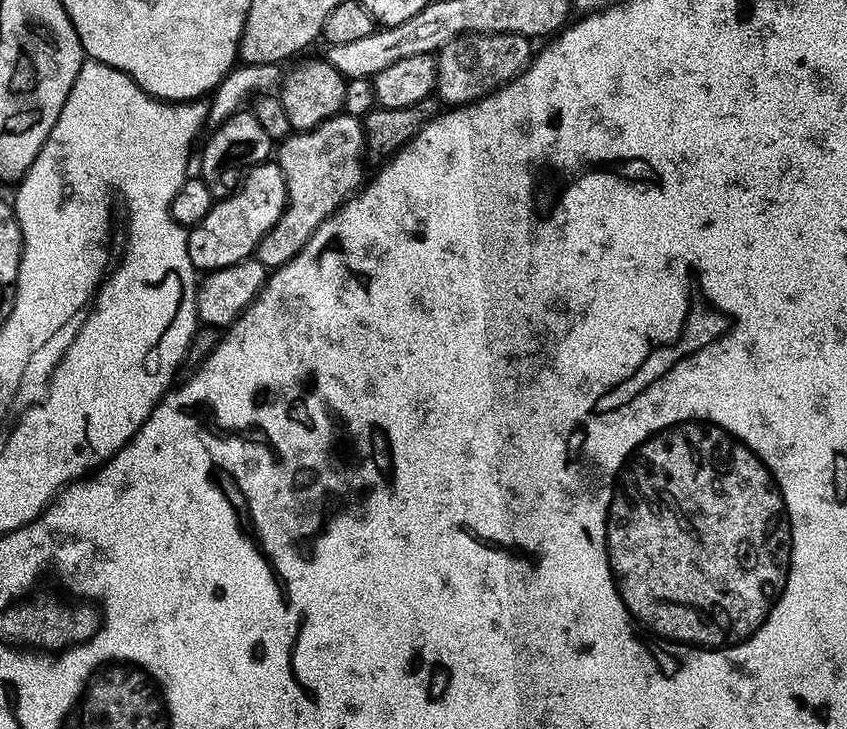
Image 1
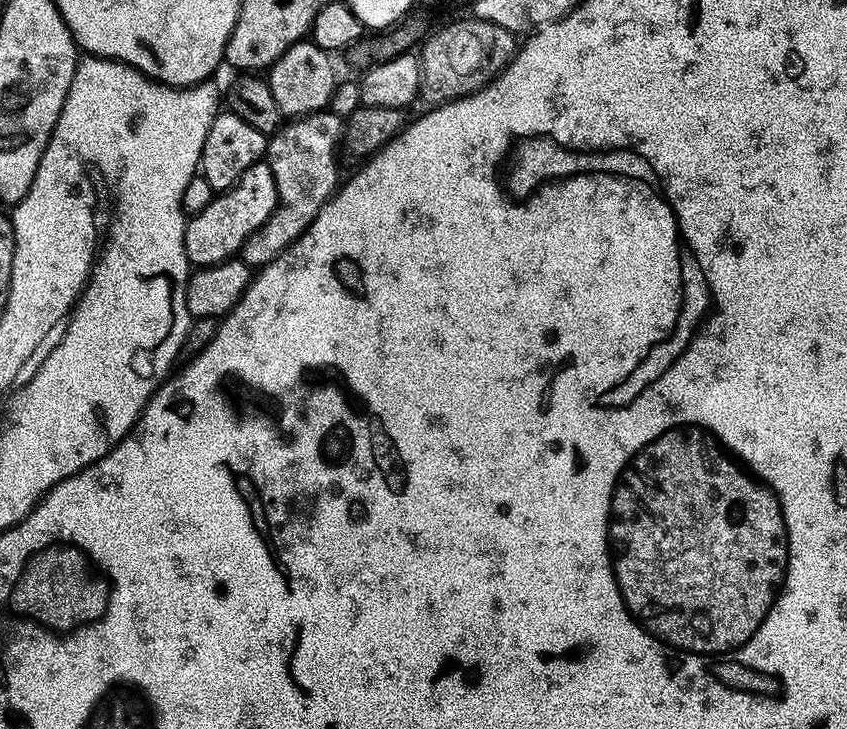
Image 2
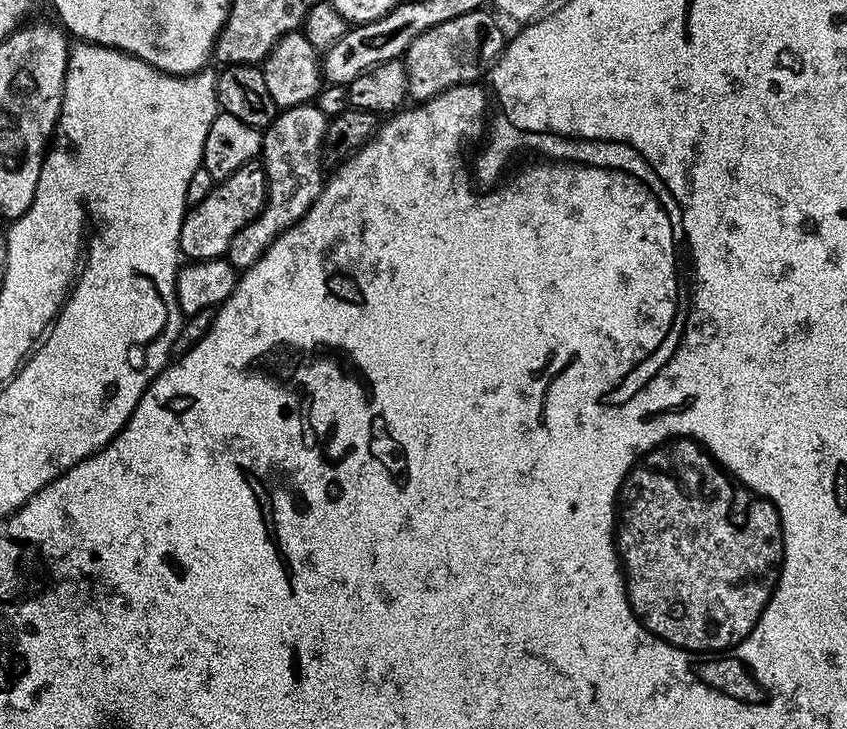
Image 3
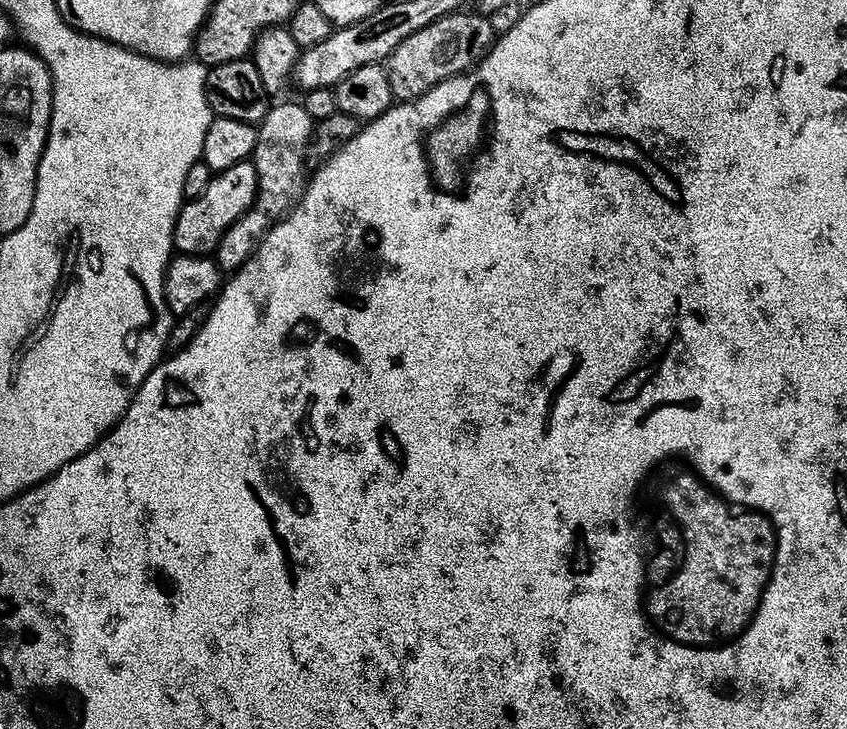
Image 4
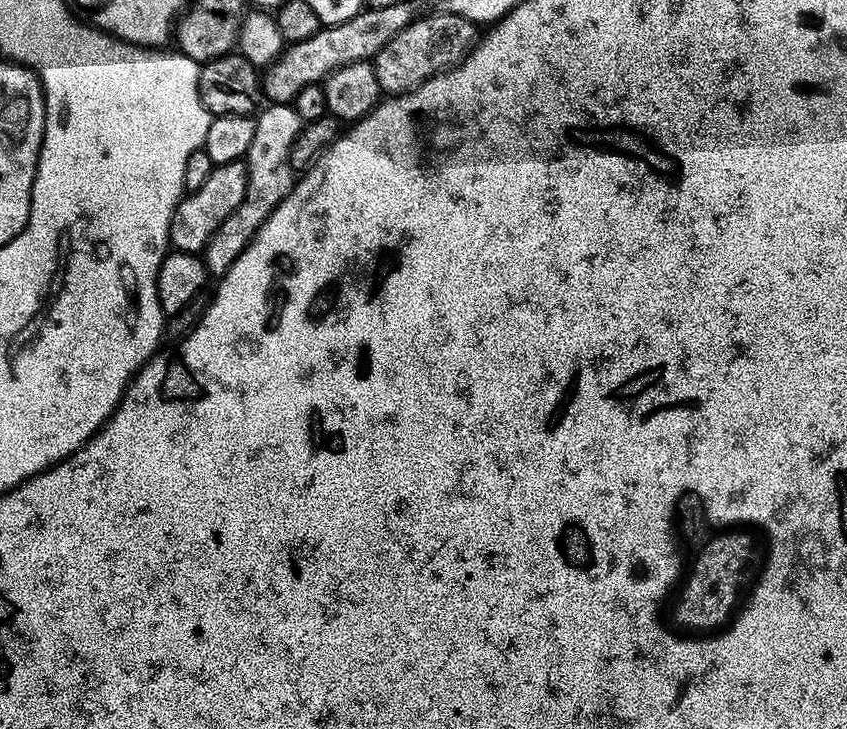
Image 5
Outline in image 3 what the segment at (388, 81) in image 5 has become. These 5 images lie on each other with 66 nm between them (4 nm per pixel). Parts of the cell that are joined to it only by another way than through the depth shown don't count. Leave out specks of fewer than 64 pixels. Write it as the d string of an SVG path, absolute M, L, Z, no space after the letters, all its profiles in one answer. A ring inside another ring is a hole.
M488 10L461 14L458 18L450 18L450 22L442 22L439 26L434 26L434 30L426 30L426 34L418 34L418 38L410 42L410 46L404 51L402 57L408 79L409 97L416 102L433 100L438 94L457 88L459 84L476 83L488 73L488 69L504 52L505 43L506 35L504 36L499 22L488 13Z

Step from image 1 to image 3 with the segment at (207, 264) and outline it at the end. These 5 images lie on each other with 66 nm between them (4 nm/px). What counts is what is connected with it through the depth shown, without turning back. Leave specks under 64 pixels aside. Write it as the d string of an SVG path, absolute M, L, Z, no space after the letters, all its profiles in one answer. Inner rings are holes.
M253 162L242 166L242 170L234 170L230 178L213 183L210 194L202 198L202 202L191 205L184 213L182 230L180 231L180 255L185 261L194 260L219 260L227 257L230 241L233 240L234 234L246 226L262 210L262 206L268 197L268 175L264 172L263 163Z

